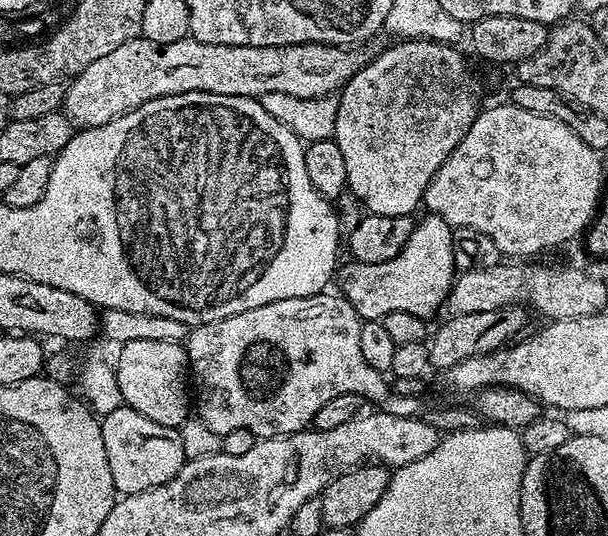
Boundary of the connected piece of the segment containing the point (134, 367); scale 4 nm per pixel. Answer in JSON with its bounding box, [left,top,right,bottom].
[114,340,190,427]

